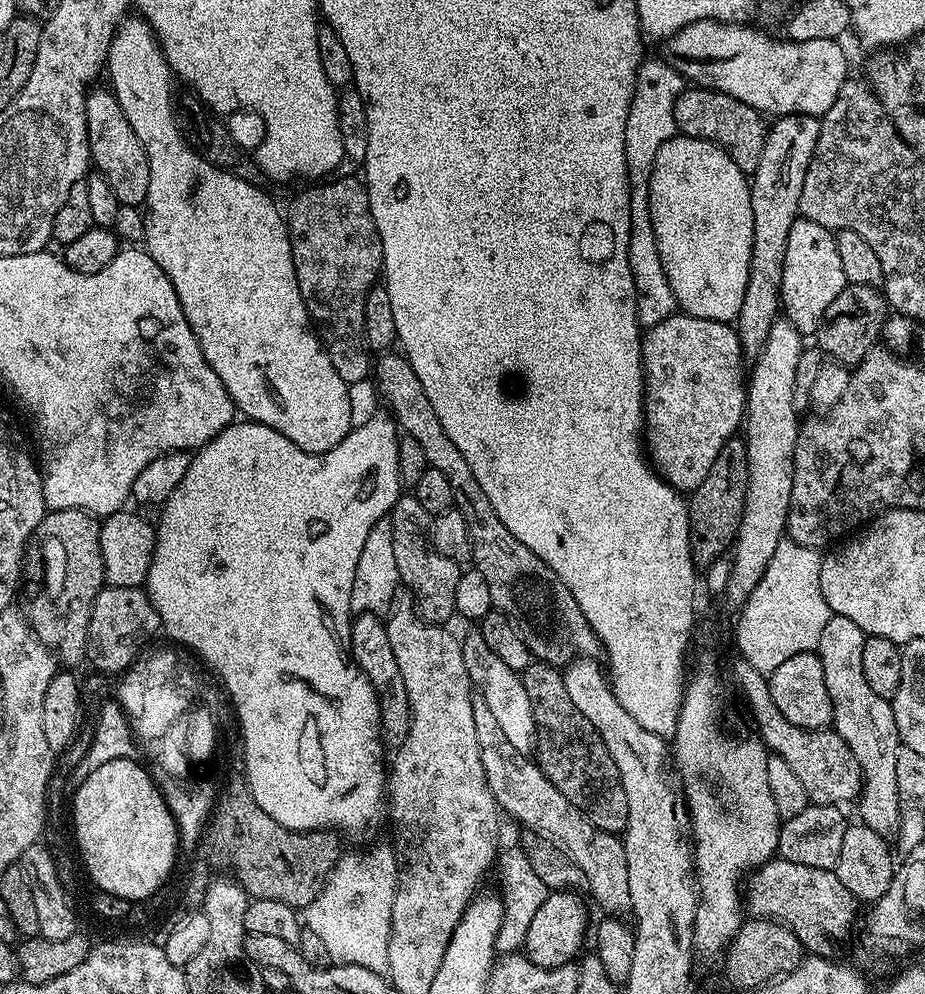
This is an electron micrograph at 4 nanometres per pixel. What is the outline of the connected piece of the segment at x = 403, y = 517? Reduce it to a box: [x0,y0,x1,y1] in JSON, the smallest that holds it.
[390,494,462,625]

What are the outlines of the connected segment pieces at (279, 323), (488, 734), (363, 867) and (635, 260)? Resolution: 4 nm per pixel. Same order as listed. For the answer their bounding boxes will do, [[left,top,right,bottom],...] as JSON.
[[106,14,354,452],[472,694,632,914],[303,842,396,972],[628,59,686,330]]

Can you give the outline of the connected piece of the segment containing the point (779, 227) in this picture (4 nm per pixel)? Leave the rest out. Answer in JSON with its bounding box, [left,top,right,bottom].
[734,112,820,358]

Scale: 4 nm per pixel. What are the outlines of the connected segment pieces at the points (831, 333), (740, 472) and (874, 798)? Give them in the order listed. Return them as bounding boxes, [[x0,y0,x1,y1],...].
[[814,284,890,366],[687,438,748,570],[818,614,901,838]]

